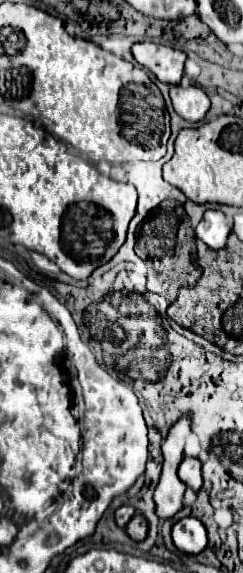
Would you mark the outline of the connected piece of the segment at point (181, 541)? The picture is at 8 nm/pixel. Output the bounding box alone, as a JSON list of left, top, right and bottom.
[172,518,208,554]

